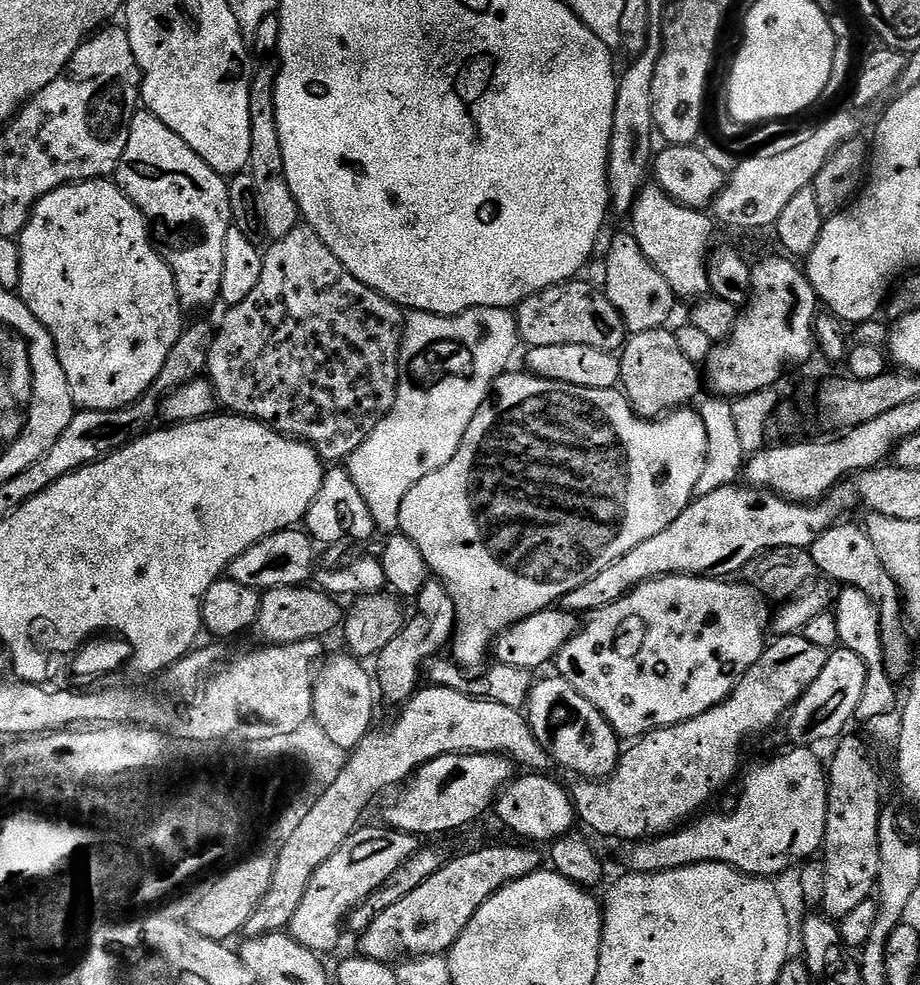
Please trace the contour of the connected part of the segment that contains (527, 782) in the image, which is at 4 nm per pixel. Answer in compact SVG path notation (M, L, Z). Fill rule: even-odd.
M548 774L524 775L528 776L517 775L496 797L494 813L497 818L516 835L513 837L524 842L551 842L558 836L567 836L578 824L576 807L572 804L569 789L544 776Z

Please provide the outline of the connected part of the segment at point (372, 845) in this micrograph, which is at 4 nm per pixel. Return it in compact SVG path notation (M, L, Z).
M360 826L356 829L348 841L328 861L324 862L309 882L309 888L304 901L298 906L290 925L290 935L300 943L303 948L309 948L317 954L332 952L340 944L340 931L346 928L346 921L360 903L406 858L410 858L418 847L417 837L410 832L398 832L391 826L384 828L365 828Z

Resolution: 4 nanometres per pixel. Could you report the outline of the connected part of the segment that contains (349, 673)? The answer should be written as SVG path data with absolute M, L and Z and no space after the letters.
M351 654L343 655L329 655L328 665L326 660L315 677L314 720L315 723L320 723L319 731L331 737L341 750L353 750L373 731L372 715L376 712L378 692L374 687L373 673L368 673L357 657Z

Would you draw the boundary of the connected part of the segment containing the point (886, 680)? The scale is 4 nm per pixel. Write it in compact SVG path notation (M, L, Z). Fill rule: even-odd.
M844 586L839 589L840 597L835 597L834 611L838 622L838 638L840 644L845 648L854 650L862 662L866 662L868 677L866 678L866 690L862 694L862 702L858 702L858 710L855 719L859 720L880 720L897 711L898 696L896 700L897 683L888 677L884 669L882 658L882 626L880 615L876 604L862 590L851 586Z

